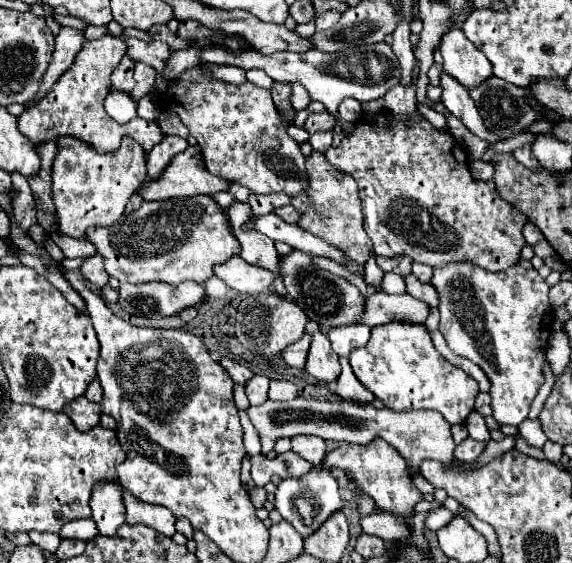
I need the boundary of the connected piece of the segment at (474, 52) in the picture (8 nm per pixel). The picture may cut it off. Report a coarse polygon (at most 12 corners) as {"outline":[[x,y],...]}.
{"outline":[[462,30],[444,34],[444,70],[466,90],[492,76],[486,54]]}

